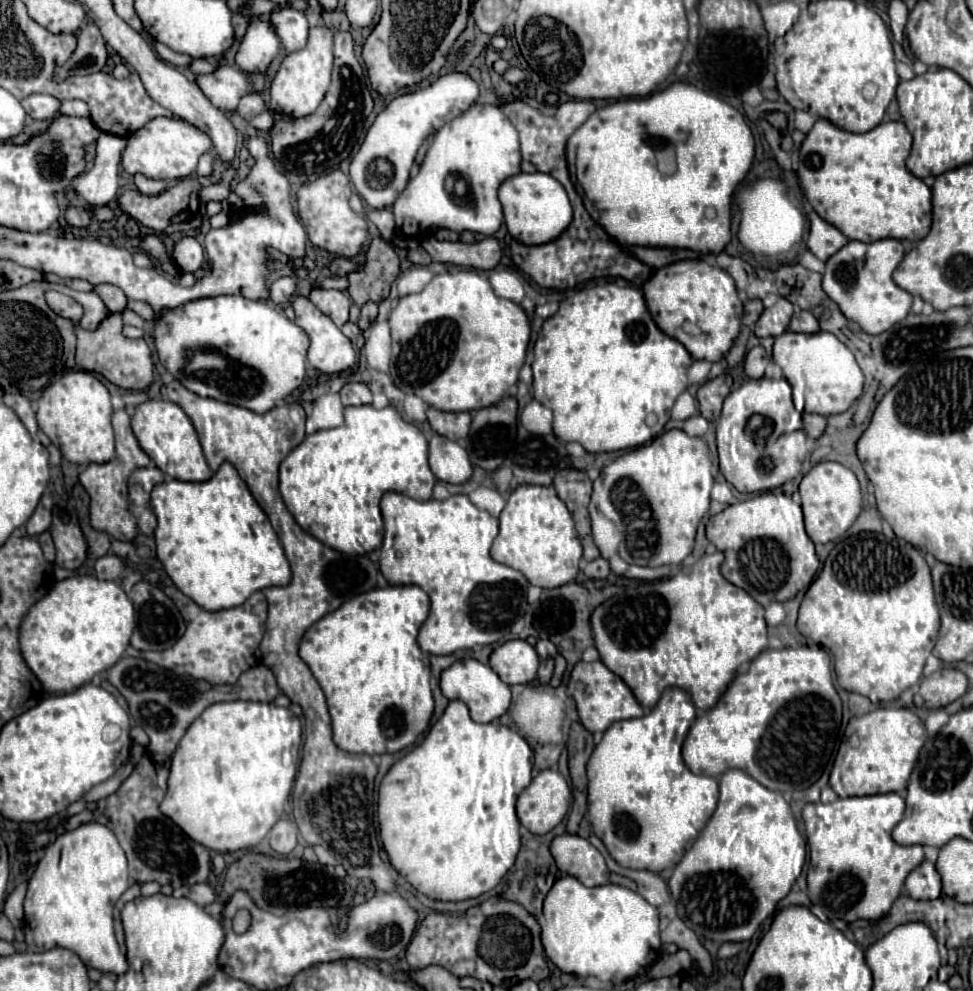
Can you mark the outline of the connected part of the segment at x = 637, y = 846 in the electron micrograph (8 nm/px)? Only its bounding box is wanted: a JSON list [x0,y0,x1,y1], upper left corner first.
[588,687,718,873]

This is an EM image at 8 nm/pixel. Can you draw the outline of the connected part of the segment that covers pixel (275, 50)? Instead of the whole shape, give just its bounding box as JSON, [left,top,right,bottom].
[236,19,280,73]

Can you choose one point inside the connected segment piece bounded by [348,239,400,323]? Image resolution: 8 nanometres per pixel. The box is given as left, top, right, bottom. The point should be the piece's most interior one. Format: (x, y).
(372, 283)

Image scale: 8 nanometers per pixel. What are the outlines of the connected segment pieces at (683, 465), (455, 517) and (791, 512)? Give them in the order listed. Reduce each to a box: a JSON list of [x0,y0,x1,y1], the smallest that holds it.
[[588,429,714,581],[380,491,528,655],[706,488,820,607]]

